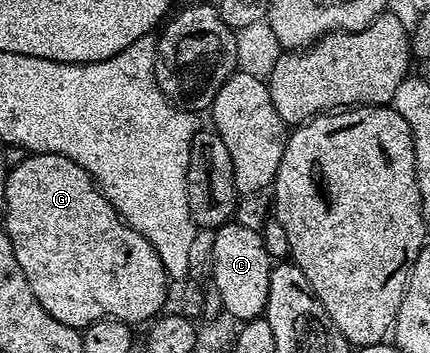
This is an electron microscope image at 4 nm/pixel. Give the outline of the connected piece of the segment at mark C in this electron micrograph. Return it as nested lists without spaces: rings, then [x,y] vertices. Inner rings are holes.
[[[230,221],[216,228],[212,235],[213,279],[211,283],[222,298],[224,310],[237,321],[262,318],[265,314],[267,293],[275,263],[267,253],[265,243],[261,239],[261,232]]]

